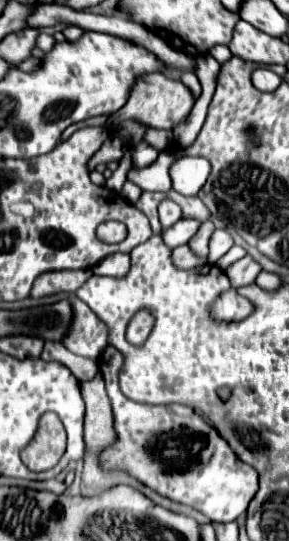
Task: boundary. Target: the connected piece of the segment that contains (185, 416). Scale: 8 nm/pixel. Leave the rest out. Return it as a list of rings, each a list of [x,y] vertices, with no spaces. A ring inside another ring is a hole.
[[[108,346],[98,358],[118,432],[118,442],[100,454],[104,470],[124,468],[158,494],[200,510],[212,522],[230,522],[244,514],[258,492],[258,472],[244,464],[228,442],[192,408],[182,404],[152,406],[128,400],[118,386],[122,362],[124,358],[114,346]]]

